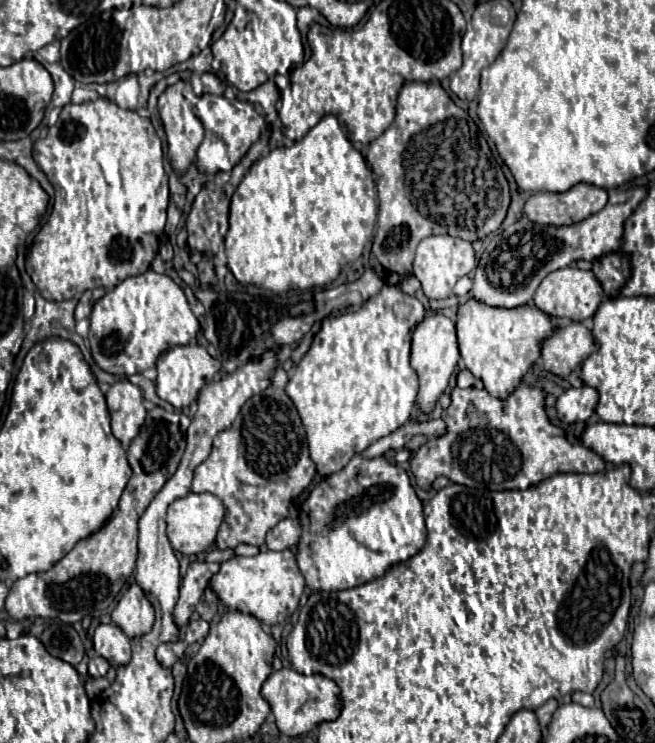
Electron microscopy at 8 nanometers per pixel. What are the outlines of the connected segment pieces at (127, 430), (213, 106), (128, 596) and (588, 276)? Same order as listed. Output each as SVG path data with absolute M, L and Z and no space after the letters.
M122 379L108 389L106 401L112 415L112 433L122 443L122 447L128 449L130 441L140 433L140 427L146 419L142 391L138 385Z
M202 95L194 107L194 113L206 129L206 137L196 153L196 167L206 175L232 171L232 167L248 153L252 143L258 141L264 127L264 117L260 117L248 101L228 101L226 97L218 95Z
M132 583L128 591L118 599L112 611L112 623L116 623L130 639L146 635L154 625L154 607L146 599L144 591Z
M564 267L558 271L552 271L550 275L544 277L544 281L540 283L540 287L536 289L534 295L534 303L538 309L542 309L544 313L556 317L556 319L574 319L574 321L582 321L586 317L592 317L598 309L598 305L604 299L604 291L602 285L598 283L598 279L594 277L592 271L584 271L578 267Z

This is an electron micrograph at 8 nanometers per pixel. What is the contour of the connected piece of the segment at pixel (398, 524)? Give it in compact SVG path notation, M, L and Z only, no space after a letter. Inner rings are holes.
M356 455L354 459L350 459L350 463L342 469L342 471L336 471L332 475L328 475L322 483L318 483L308 499L302 503L300 507L300 525L302 525L302 539L298 543L298 567L306 579L306 585L314 591L342 591L342 589L350 589L350 587L356 587L356 585L362 585L362 583L368 583L370 579L376 579L376 577L382 577L392 565L396 563L402 563L402 561L408 561L412 555L416 555L424 543L426 543L426 525L424 525L424 511L422 511L422 501L418 499L412 483L410 483L410 477L404 469L396 467L394 463L388 463L384 457L376 457L376 459L364 459L362 455Z

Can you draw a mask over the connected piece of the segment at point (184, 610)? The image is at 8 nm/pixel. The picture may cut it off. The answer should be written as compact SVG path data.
M190 563L184 579L182 579L182 587L180 587L180 599L176 603L174 609L174 617L176 617L176 625L186 625L196 603L200 601L202 593L208 587L210 577L220 569L218 563Z

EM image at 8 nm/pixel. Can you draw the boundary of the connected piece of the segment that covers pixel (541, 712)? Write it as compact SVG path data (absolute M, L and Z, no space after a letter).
M550 699L550 701L546 701L542 707L538 707L536 709L536 717L538 717L538 723L542 725L542 727L546 727L548 723L550 723L550 719L552 719L552 713L558 709L558 701L556 699Z

